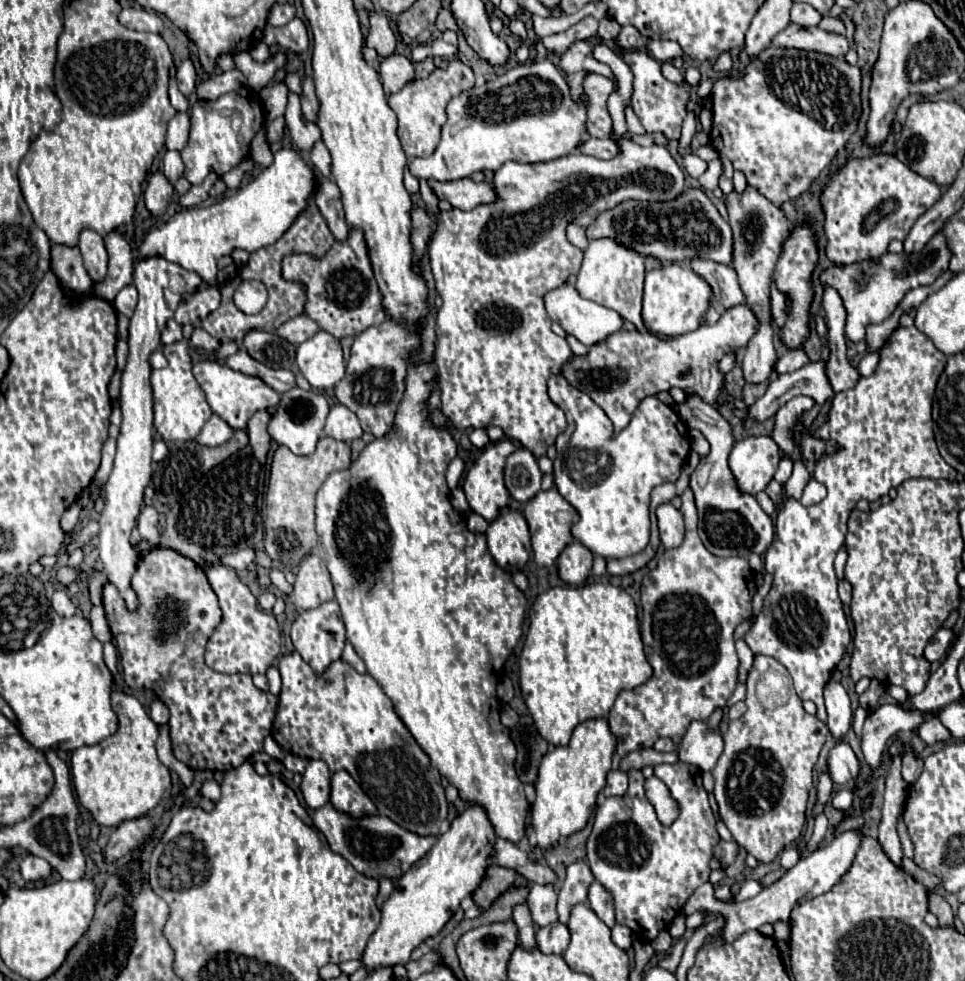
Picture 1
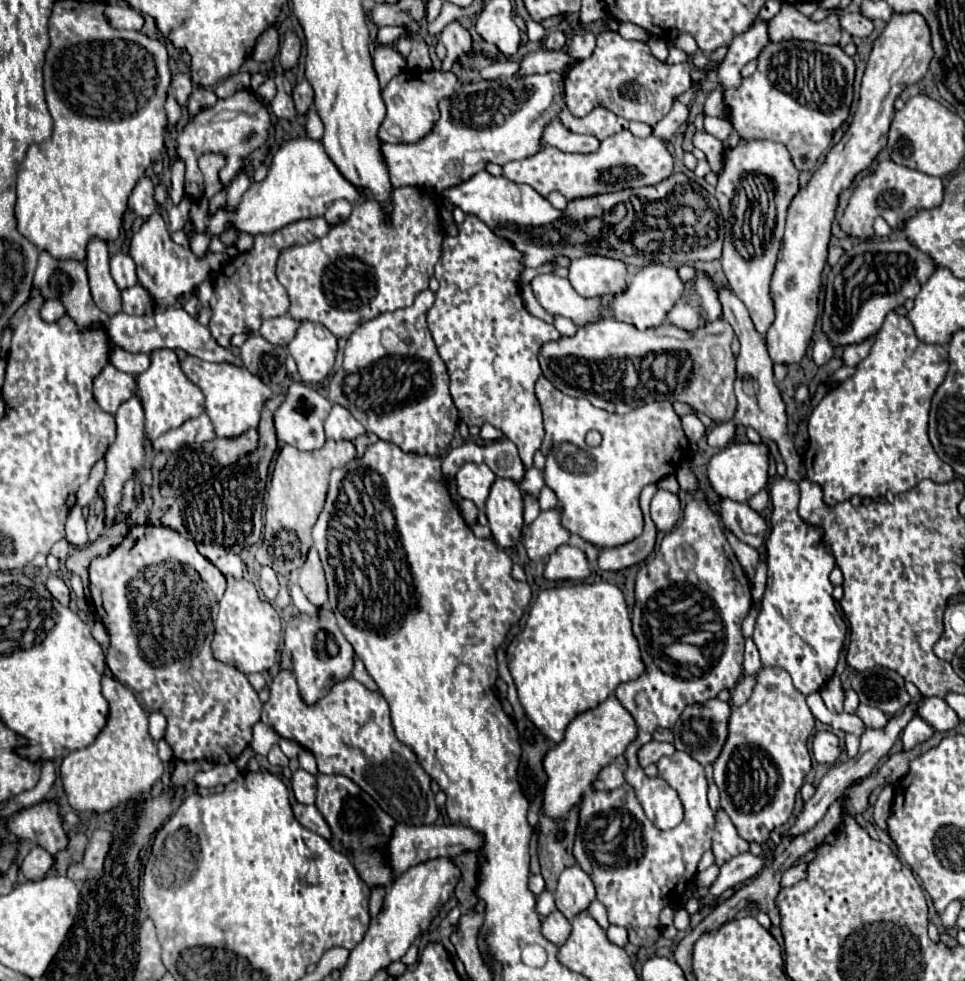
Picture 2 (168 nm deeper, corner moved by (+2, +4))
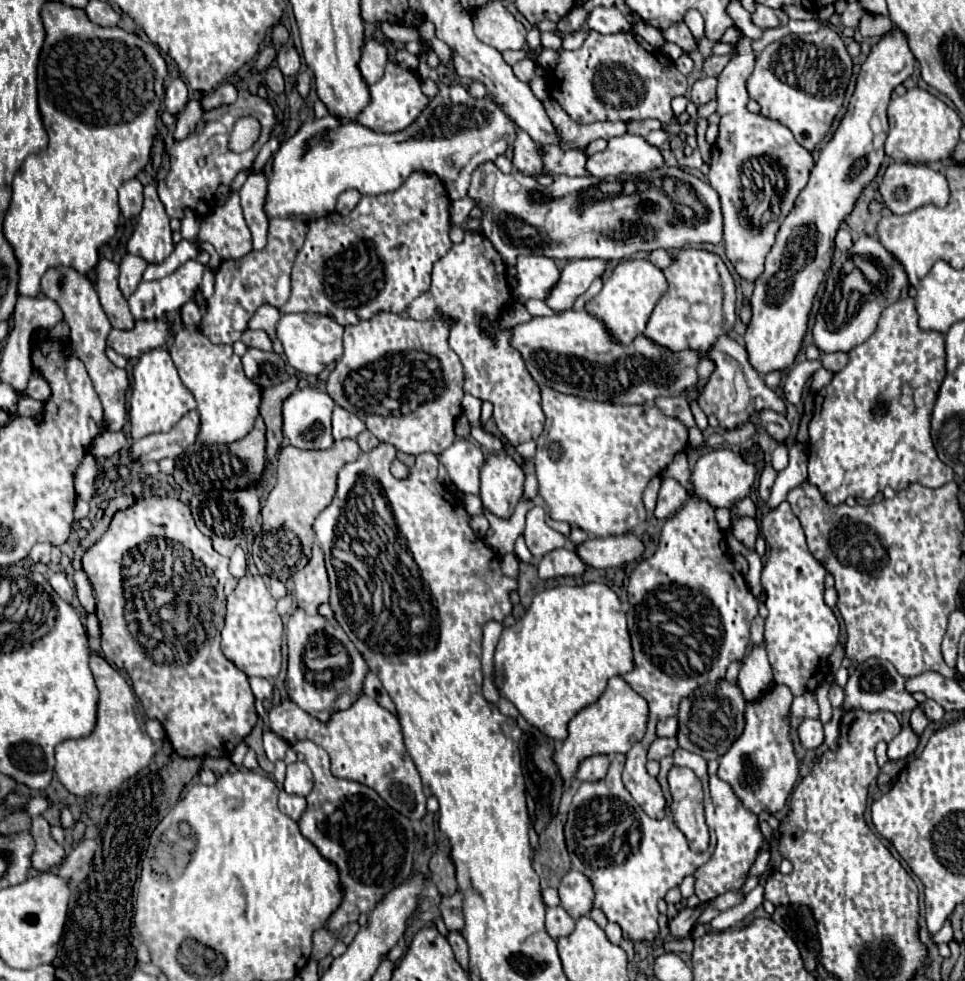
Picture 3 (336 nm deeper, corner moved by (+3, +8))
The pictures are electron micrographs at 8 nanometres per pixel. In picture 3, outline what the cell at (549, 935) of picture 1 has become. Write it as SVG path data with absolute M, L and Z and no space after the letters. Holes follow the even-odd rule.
M563 906L547 908L545 928L547 928L547 934L557 940L557 938L561 938L561 936L571 934L571 930L575 930L575 920L565 912Z

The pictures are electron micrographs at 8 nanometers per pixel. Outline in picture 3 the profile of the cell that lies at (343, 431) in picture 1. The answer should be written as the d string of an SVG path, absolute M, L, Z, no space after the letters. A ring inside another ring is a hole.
M335 406L333 410L333 438L345 440L345 438L357 438L367 426L351 412L347 412L341 406Z

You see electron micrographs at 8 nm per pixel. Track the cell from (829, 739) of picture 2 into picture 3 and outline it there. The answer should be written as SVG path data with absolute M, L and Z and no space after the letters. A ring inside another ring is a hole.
M803 718L797 734L801 746L807 750L817 750L823 744L823 724L817 718Z

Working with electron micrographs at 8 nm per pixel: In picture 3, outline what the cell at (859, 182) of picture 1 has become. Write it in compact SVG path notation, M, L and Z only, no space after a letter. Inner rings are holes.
M909 162L889 164L885 170L885 176L883 176L883 184L879 186L879 192L883 196L883 204L893 214L907 214L907 212L913 212L927 204L943 208L949 202L947 178L941 172L929 168L927 164L909 164Z

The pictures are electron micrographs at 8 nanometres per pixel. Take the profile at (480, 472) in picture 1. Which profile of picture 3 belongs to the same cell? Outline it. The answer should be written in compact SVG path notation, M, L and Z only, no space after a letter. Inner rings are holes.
M455 440L439 454L439 460L447 468L451 482L463 494L479 494L479 468L485 460L479 446L469 440Z

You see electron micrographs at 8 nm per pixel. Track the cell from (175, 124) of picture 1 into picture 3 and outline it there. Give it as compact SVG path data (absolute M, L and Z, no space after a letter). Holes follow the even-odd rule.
M191 210L185 212L185 218L181 220L181 234L185 240L195 242L197 234L199 234L199 218L195 216L195 212L191 212Z

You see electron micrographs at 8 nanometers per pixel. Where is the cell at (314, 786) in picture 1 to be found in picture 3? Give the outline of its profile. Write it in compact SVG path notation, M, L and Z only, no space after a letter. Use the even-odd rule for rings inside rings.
M293 762L287 766L287 776L283 784L285 792L297 794L297 796L307 796L313 788L313 772L305 762Z

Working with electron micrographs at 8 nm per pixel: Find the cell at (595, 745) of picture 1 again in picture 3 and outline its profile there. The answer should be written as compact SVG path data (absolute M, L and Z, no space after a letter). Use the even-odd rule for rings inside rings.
M613 676L609 680L607 690L601 694L601 698L595 704L583 708L569 722L569 736L553 756L565 780L565 788L571 786L571 780L575 778L581 760L601 752L627 754L627 750L631 750L631 746L643 738L647 728L647 714L649 714L647 700L635 694L635 690L631 690L631 686L627 686L627 682L623 682L621 676Z

